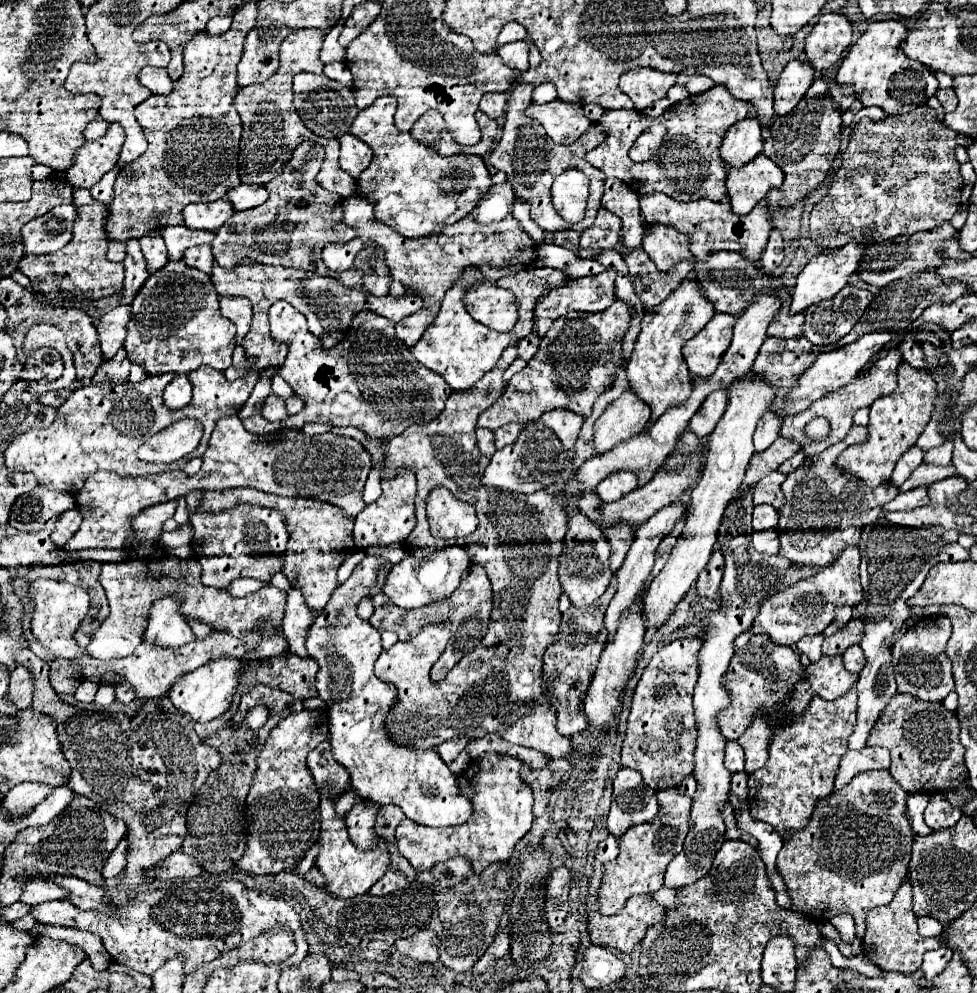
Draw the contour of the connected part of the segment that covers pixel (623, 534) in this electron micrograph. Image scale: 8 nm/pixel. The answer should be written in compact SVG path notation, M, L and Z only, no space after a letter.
M616 524L616 528L602 528L602 530L611 546L610 570L616 574L616 570L622 566L626 557L626 548L630 548L634 540L634 532L626 524Z

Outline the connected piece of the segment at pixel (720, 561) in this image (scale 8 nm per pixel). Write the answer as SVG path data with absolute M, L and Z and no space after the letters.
M714 550L708 566L704 568L704 572L700 572L700 576L696 580L698 594L700 596L706 596L710 600L720 602L720 582L722 582L722 574L724 574L724 556L722 556L720 550Z

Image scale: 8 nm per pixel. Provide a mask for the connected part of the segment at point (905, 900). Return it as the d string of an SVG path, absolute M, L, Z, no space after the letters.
M908 880L898 888L898 892L894 894L894 900L888 906L880 906L880 908L874 908L872 912L868 912L866 924L868 924L868 928L866 928L866 936L862 940L862 954L886 972L890 972L890 970L904 972L904 974L916 972L916 970L920 970L924 952L936 950L942 946L938 938L922 938L918 934L916 916L912 912L912 886L908 884Z

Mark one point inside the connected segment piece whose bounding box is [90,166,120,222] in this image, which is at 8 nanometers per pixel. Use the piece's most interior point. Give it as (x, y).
(102, 191)

